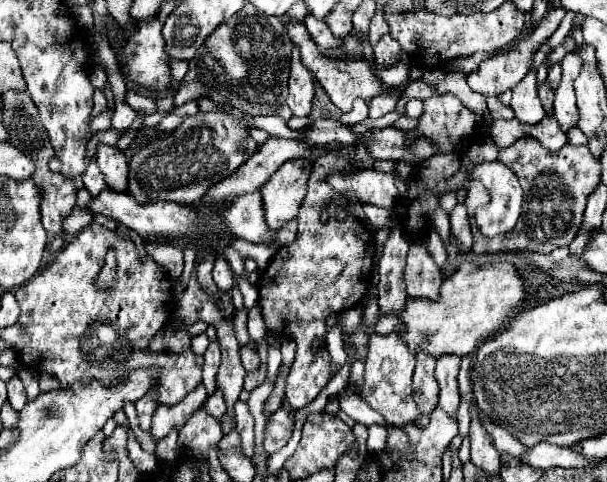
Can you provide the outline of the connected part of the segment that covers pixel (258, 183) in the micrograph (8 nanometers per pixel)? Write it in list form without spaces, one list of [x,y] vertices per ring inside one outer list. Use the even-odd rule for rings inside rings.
[[[270,137],[264,145],[260,145],[260,153],[256,153],[256,157],[250,157],[236,173],[232,173],[232,177],[226,177],[224,181],[212,185],[212,189],[208,189],[208,195],[204,195],[204,197],[206,199],[214,199],[214,201],[224,201],[224,197],[234,197],[234,195],[244,195],[244,193],[258,191],[272,177],[272,173],[282,163],[286,163],[290,159],[308,159],[308,161],[314,161],[314,147],[308,147],[304,141]]]

